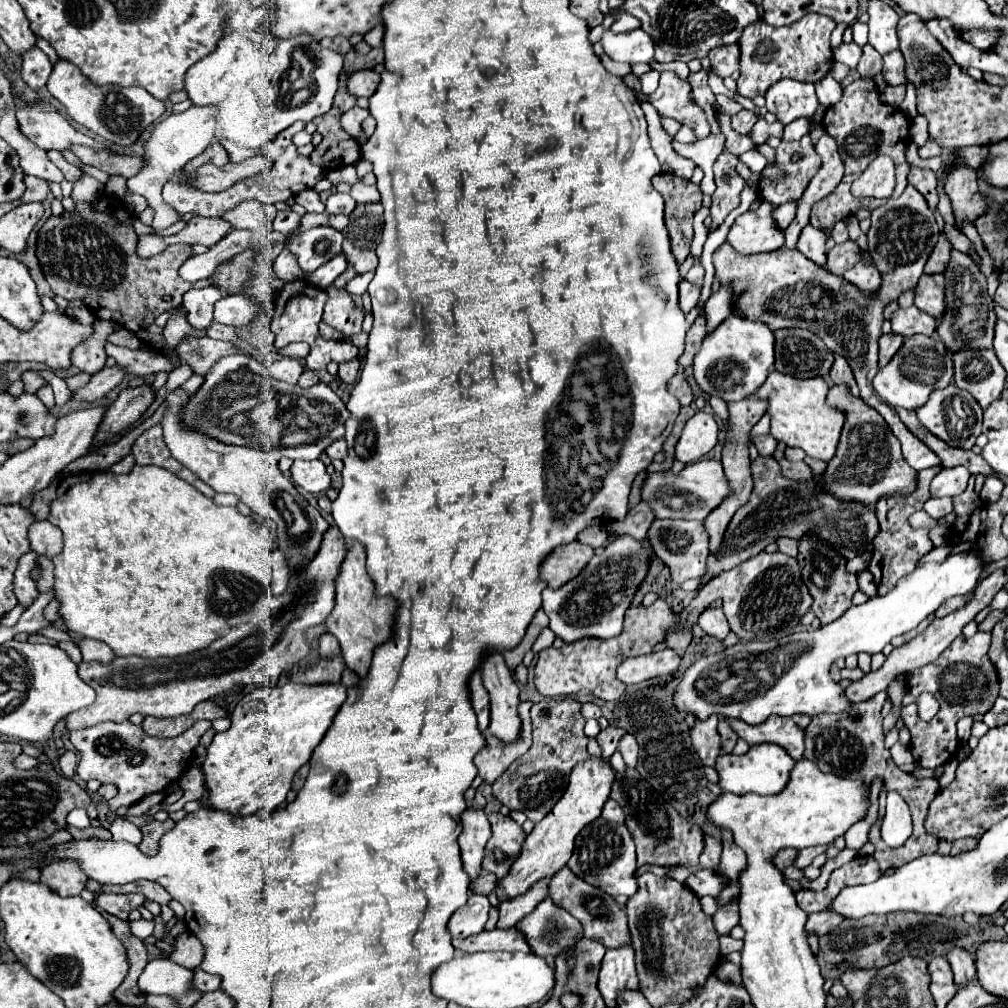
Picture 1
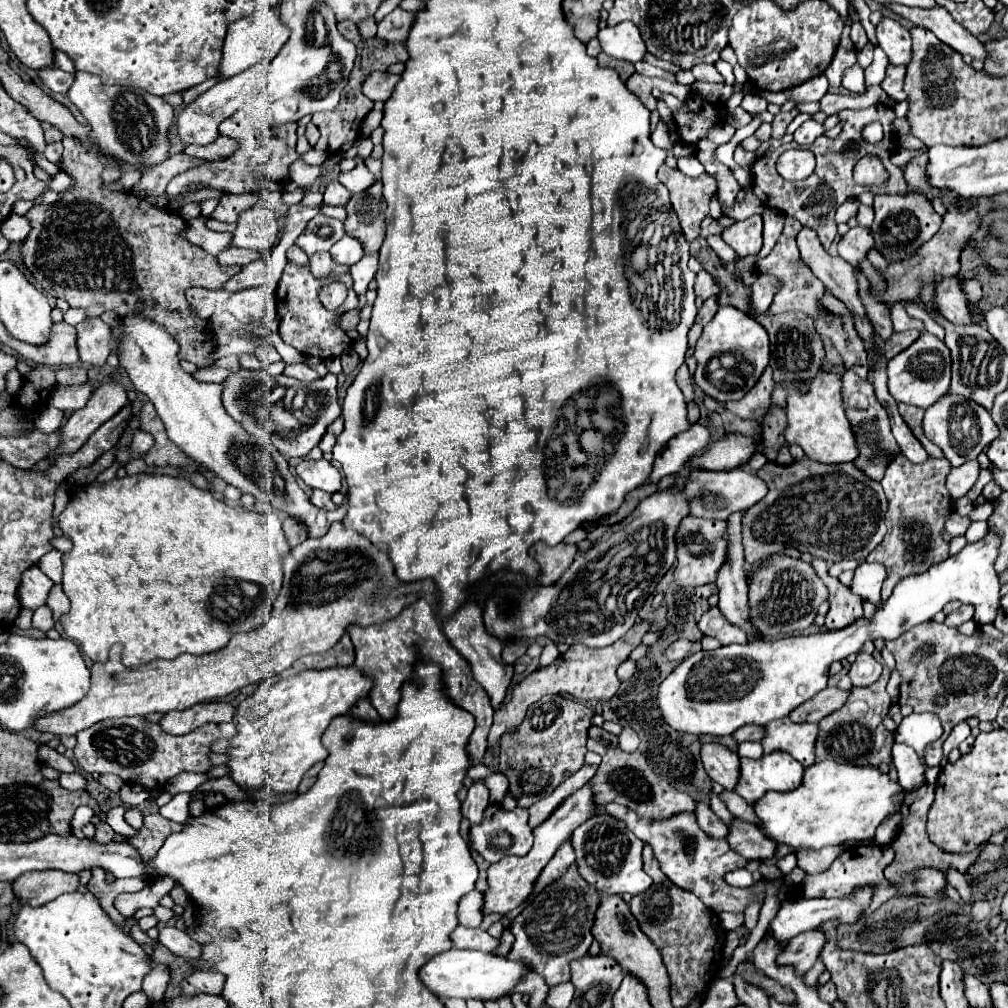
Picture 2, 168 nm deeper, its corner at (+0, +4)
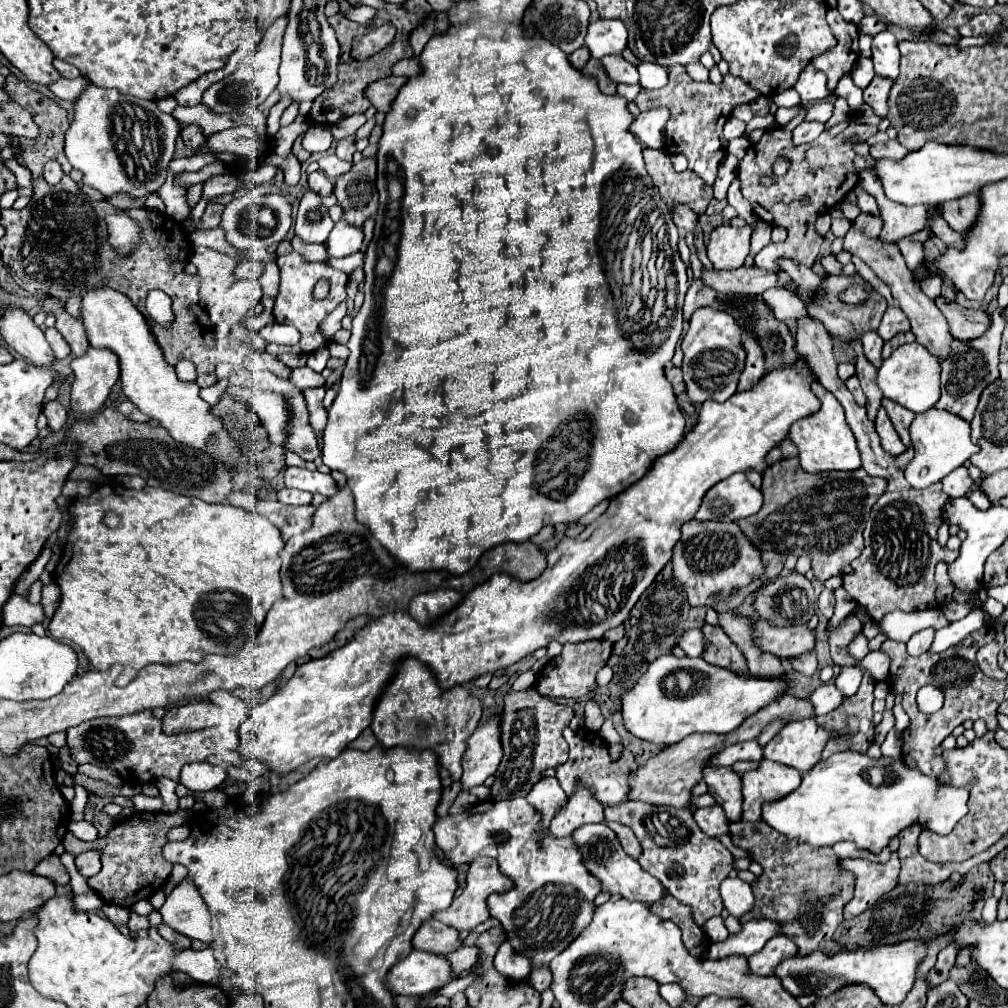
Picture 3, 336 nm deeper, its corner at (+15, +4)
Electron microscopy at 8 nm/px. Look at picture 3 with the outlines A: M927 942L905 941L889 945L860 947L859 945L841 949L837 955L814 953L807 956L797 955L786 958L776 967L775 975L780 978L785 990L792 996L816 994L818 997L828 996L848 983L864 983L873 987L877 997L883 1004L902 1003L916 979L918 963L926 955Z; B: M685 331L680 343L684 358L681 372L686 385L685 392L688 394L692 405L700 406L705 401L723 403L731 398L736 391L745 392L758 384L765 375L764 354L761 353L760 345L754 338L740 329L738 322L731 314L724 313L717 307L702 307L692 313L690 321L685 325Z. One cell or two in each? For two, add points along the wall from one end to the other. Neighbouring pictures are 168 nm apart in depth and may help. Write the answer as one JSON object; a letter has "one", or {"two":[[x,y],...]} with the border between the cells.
{"A":"one","B":{"two":[[743,331],[741,333],[741,340],[746,356],[743,369],[738,378],[737,390]]}}

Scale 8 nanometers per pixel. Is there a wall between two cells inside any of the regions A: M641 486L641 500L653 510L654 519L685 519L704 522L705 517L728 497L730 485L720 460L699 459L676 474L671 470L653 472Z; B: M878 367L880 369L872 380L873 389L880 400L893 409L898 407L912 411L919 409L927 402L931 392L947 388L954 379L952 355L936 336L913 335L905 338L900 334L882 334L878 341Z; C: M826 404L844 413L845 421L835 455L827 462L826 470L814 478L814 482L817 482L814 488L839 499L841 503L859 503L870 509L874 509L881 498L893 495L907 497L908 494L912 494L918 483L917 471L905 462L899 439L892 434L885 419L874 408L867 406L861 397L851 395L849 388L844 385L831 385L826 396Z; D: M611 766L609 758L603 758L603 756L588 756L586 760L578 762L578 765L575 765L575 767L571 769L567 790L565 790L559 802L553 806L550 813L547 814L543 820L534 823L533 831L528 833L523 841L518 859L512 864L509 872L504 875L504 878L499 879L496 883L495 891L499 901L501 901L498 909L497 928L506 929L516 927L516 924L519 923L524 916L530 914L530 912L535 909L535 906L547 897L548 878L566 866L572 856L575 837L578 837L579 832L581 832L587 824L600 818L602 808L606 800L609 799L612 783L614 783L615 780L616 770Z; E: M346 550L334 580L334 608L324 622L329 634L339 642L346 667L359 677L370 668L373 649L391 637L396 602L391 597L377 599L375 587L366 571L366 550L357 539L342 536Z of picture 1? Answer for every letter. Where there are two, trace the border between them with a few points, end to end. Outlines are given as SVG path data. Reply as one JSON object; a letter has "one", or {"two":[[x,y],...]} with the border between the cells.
{"A":"one","B":{"two":[[906,338],[889,361],[880,369]]},"C":"one","D":{"two":[[547,879],[545,877],[537,881],[525,893],[505,898],[501,901]]},"E":"one"}

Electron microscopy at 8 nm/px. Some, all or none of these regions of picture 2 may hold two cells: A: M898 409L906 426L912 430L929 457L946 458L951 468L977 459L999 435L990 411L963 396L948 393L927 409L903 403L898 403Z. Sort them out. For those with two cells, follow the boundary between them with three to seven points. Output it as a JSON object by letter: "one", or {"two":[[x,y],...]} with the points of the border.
{"A":{"two":[[925,409],[921,421],[923,433],[942,452],[944,457]]}}

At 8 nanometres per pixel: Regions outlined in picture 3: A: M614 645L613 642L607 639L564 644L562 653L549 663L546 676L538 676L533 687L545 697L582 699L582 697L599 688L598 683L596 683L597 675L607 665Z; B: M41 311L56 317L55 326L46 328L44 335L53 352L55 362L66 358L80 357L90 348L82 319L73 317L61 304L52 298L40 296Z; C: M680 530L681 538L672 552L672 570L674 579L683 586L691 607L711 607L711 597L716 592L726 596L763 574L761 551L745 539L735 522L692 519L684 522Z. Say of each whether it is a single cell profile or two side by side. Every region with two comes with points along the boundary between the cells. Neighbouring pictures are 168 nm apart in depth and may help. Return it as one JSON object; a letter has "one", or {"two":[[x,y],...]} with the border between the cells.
{"A":"one","B":{"two":[[55,326],[67,345],[69,355]]},"C":"one"}

